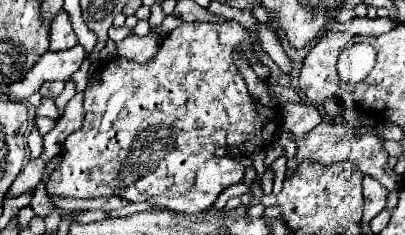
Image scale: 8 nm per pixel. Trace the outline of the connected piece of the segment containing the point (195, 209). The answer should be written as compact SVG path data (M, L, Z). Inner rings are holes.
M182 23L170 31L150 63L140 65L128 59L116 59L104 65L100 83L88 87L84 93L84 125L66 137L62 163L46 185L48 195L120 195L130 201L156 199L156 205L186 215L206 211L222 189L242 181L244 167L236 163L234 155L270 145L274 139L272 135L282 123L280 111L262 107L248 95L246 83L232 61L232 51L236 47L244 47L250 61L258 61L252 53L252 39L240 23ZM216 145L228 147L232 155L216 157Z

